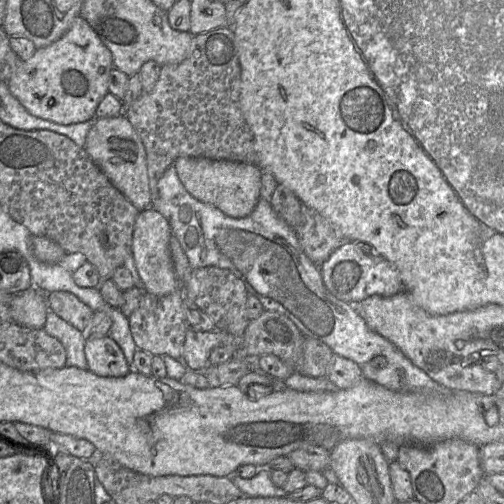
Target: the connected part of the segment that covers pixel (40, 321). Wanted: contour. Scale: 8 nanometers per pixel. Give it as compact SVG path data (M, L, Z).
M34 286L14 294L9 304L12 321L28 328L42 329L49 311L47 295Z

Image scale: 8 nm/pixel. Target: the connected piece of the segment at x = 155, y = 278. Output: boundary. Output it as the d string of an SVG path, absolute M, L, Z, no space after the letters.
M150 208L138 214L134 224L132 254L144 290L159 297L171 294L179 285L169 248L171 234L168 221L158 211Z

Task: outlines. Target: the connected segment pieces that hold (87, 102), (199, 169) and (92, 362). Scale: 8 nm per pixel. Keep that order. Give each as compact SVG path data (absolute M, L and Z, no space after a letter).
M77 16L62 37L36 48L31 58L22 61L7 85L30 114L63 125L82 123L96 118L96 108L109 92L109 75L113 68L110 50L89 23Z
M188 156L175 159L173 164L180 181L194 198L215 206L229 217L244 218L248 216L260 200L261 169L254 164Z
M108 335L100 338L87 338L84 352L88 370L98 376L123 377L131 370L122 349Z

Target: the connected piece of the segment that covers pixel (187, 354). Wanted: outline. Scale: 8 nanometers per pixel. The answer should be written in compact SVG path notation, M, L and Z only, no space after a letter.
M189 327L183 346L182 359L188 370L203 371L209 365L209 354L213 348L221 345L221 332L197 331Z

